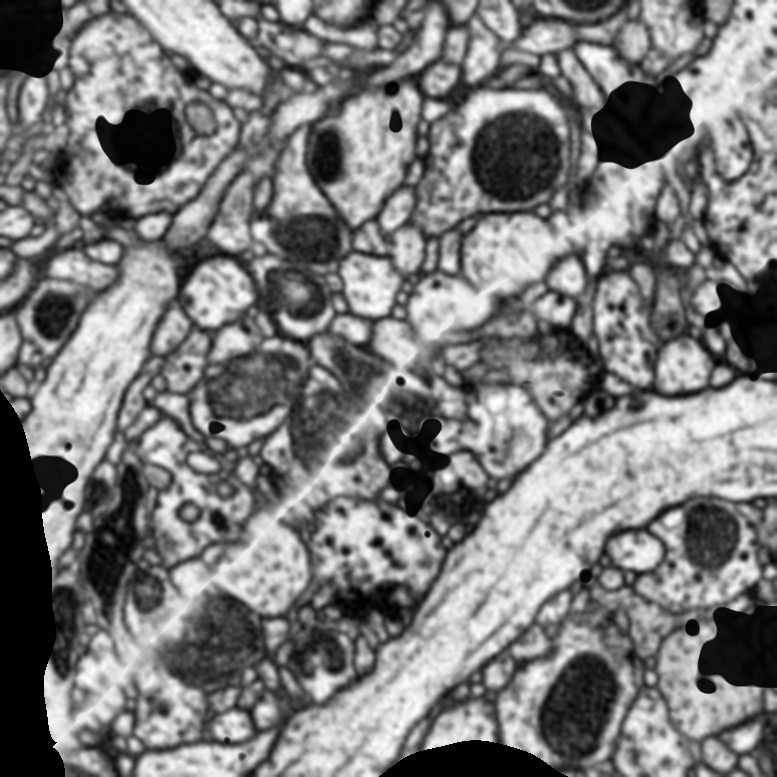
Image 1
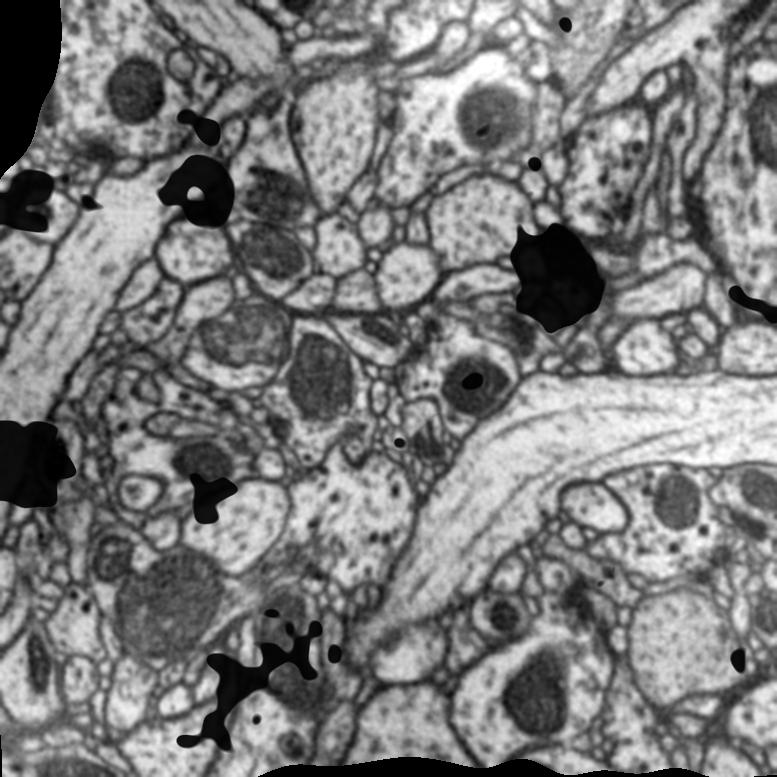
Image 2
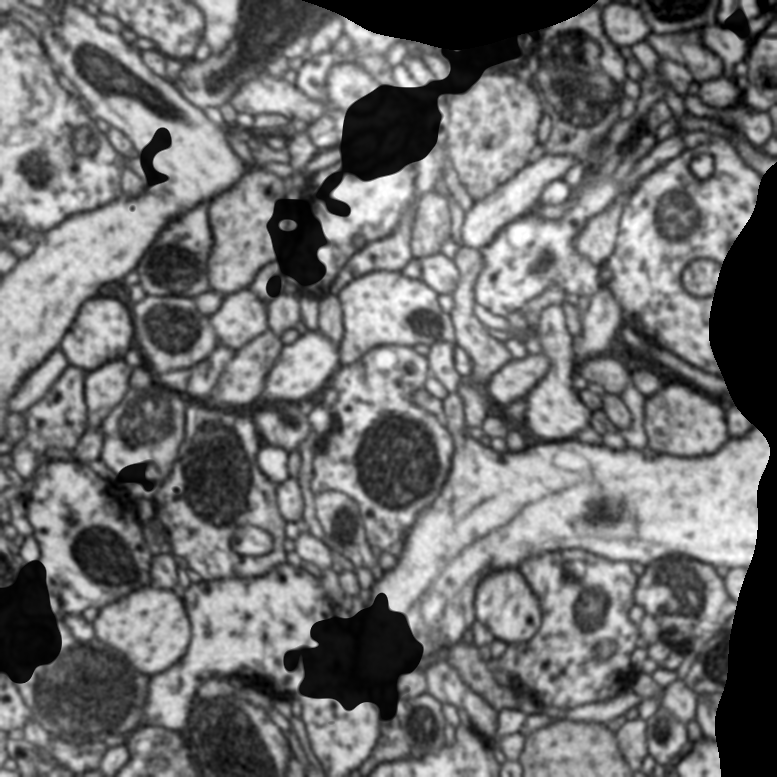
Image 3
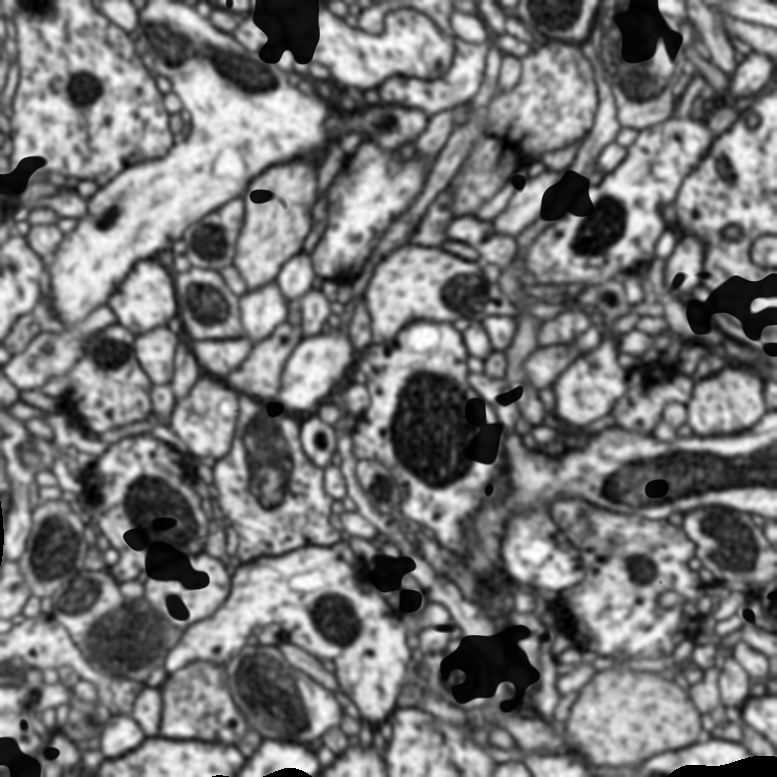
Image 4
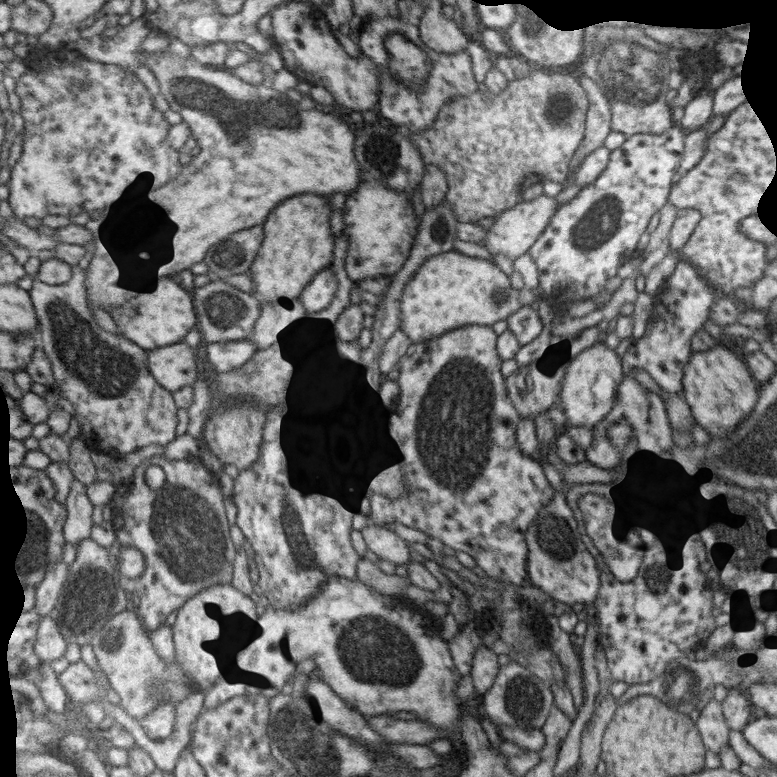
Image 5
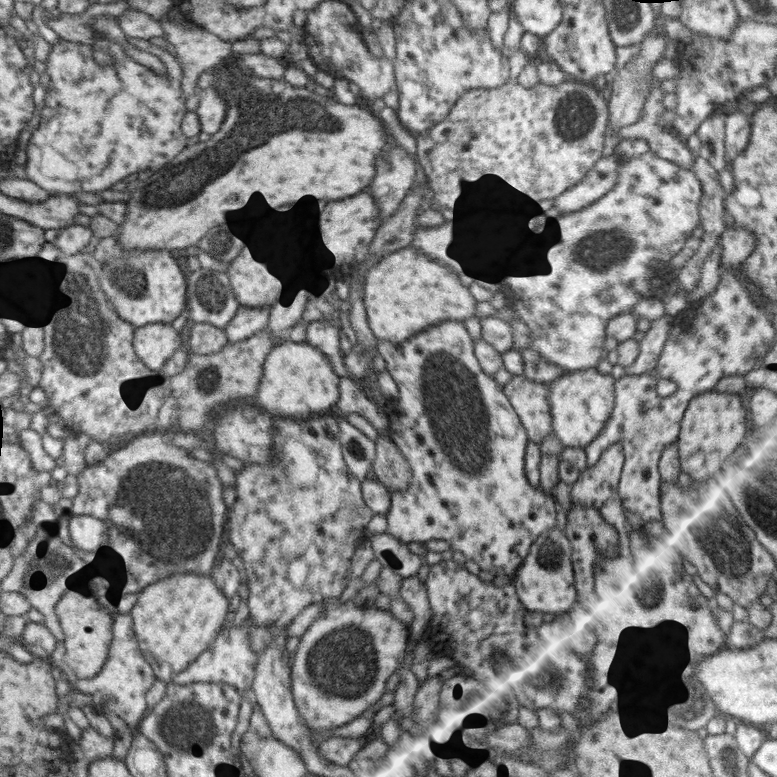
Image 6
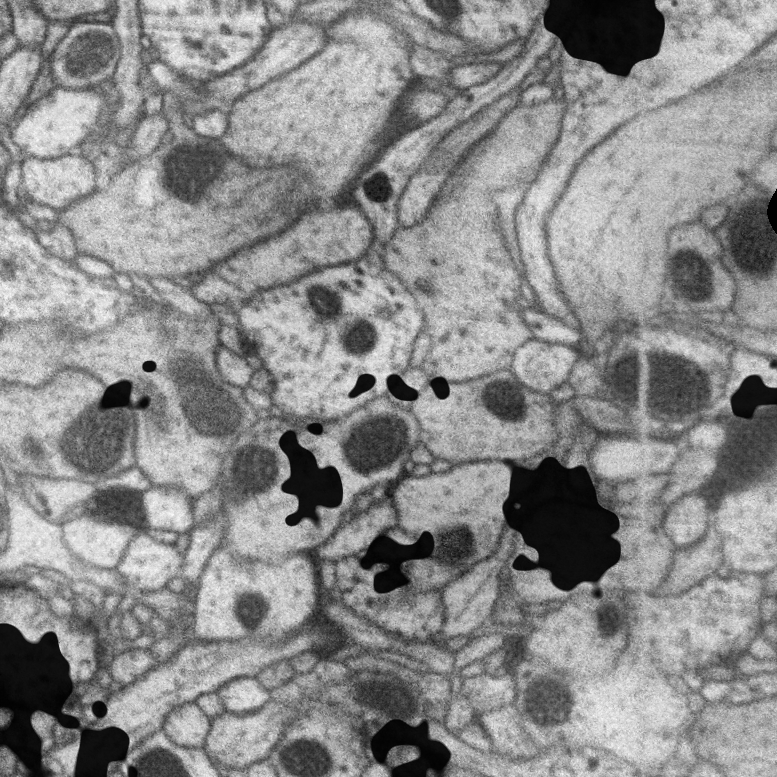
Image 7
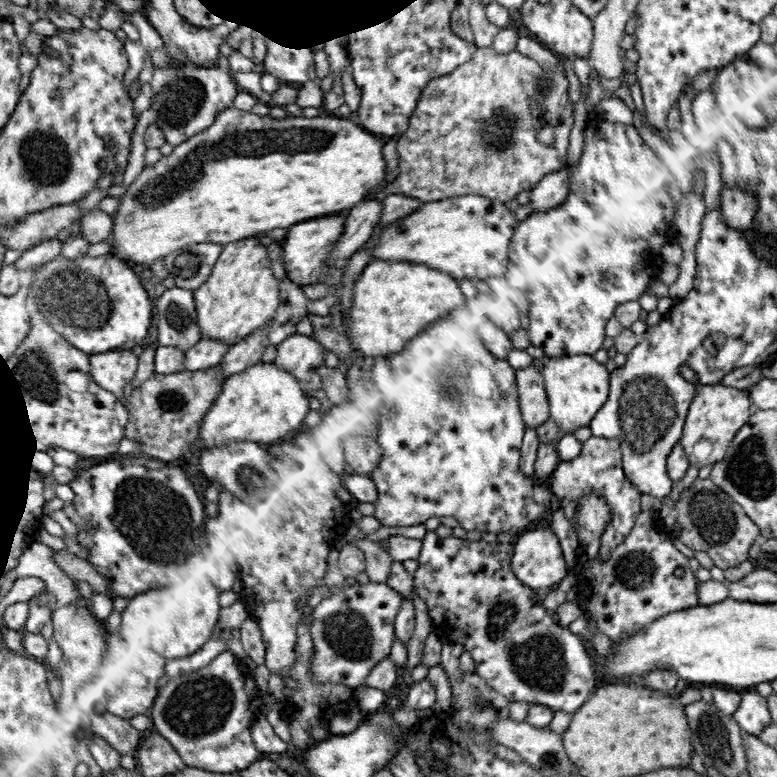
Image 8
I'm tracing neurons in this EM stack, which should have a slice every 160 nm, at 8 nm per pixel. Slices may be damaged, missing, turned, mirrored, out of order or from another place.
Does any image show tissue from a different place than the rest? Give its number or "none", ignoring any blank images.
7

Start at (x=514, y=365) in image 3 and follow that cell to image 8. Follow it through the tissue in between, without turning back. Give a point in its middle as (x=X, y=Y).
(x=535, y=403)

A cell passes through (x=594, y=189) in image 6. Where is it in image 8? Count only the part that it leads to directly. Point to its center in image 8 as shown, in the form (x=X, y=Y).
(x=553, y=192)

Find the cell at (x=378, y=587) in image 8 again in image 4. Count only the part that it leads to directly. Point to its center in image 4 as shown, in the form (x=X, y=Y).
(x=318, y=594)

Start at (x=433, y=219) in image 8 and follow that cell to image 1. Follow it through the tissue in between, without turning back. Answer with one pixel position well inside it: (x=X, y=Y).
(x=755, y=41)

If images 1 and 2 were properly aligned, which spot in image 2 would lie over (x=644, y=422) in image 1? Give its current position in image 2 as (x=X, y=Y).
(x=605, y=393)

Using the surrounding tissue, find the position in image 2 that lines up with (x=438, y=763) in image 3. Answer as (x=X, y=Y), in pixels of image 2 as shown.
(x=536, y=664)

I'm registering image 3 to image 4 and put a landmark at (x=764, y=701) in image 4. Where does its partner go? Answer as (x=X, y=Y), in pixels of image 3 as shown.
(x=697, y=761)

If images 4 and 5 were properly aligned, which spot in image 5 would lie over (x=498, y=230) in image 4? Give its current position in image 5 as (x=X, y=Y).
(x=519, y=232)

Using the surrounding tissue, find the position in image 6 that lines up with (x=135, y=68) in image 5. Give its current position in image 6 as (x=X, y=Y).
(x=164, y=46)

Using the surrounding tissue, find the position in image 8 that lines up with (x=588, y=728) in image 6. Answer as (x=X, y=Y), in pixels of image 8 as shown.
(x=569, y=707)

